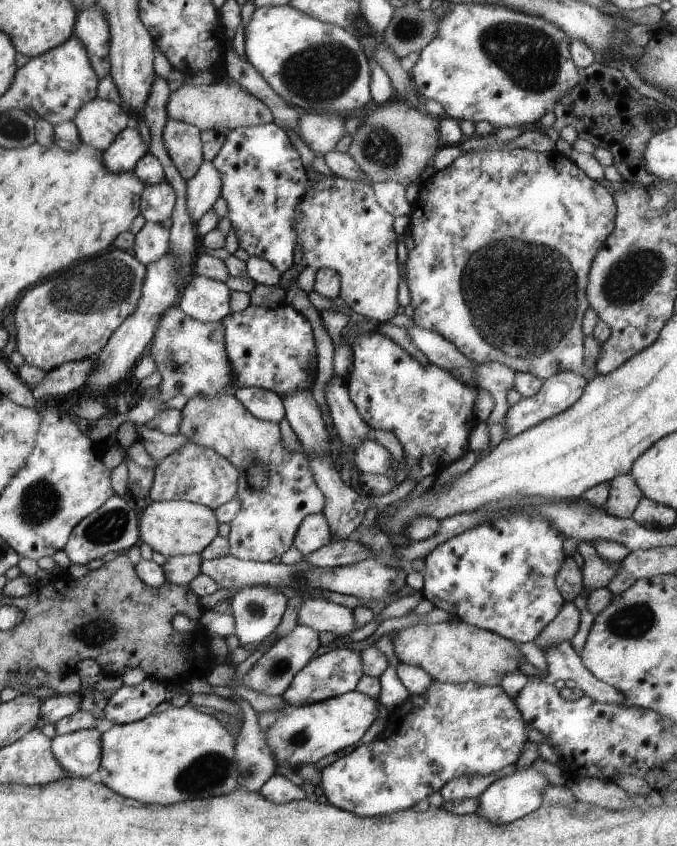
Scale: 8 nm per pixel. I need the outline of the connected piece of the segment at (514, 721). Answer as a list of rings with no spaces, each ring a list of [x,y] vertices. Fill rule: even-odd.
[[[432,680],[423,694],[409,694],[407,700],[393,708],[389,722],[372,742],[357,744],[353,752],[321,769],[319,786],[328,804],[349,810],[357,816],[381,817],[410,809],[441,789],[445,782],[459,776],[485,776],[515,765],[523,744],[529,742],[525,720],[514,701],[499,686],[483,686],[475,682],[439,682]]]

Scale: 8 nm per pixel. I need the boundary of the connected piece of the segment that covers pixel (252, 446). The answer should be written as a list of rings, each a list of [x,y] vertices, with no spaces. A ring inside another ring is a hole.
[[[217,394],[217,396],[193,396],[181,408],[181,424],[179,433],[191,443],[209,448],[225,458],[237,470],[239,486],[236,492],[242,507],[235,518],[229,522],[228,555],[239,560],[251,562],[269,562],[277,559],[286,552],[294,540],[299,524],[309,514],[322,512],[324,497],[317,489],[307,457],[301,452],[291,454],[281,444],[281,436],[277,423],[257,420],[234,398],[233,394]]]

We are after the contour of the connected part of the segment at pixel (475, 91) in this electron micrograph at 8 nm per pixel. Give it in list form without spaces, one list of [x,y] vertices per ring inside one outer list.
[[[443,3],[445,6],[445,14],[439,24],[437,24],[437,34],[435,38],[419,52],[419,60],[411,68],[412,83],[414,84],[414,90],[419,90],[422,94],[423,100],[432,99],[439,103],[445,111],[447,117],[453,118],[459,121],[470,121],[475,124],[479,122],[487,122],[494,127],[495,130],[505,127],[529,126],[529,124],[535,124],[539,121],[539,118],[547,112],[552,110],[556,104],[556,101],[563,97],[565,92],[569,92],[575,84],[577,84],[577,72],[571,58],[569,56],[570,40],[565,36],[565,32],[561,28],[557,28],[555,24],[543,20],[541,16],[529,16],[529,14],[523,14],[523,12],[517,12],[513,8],[505,8],[505,6],[493,6],[493,4],[451,4]]]

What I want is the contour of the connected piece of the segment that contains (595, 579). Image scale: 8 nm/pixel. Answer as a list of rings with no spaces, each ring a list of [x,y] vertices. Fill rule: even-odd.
[[[577,543],[577,553],[583,556],[582,589],[589,594],[595,593],[609,582],[611,576],[619,570],[619,562],[605,562],[595,552],[591,544]]]

